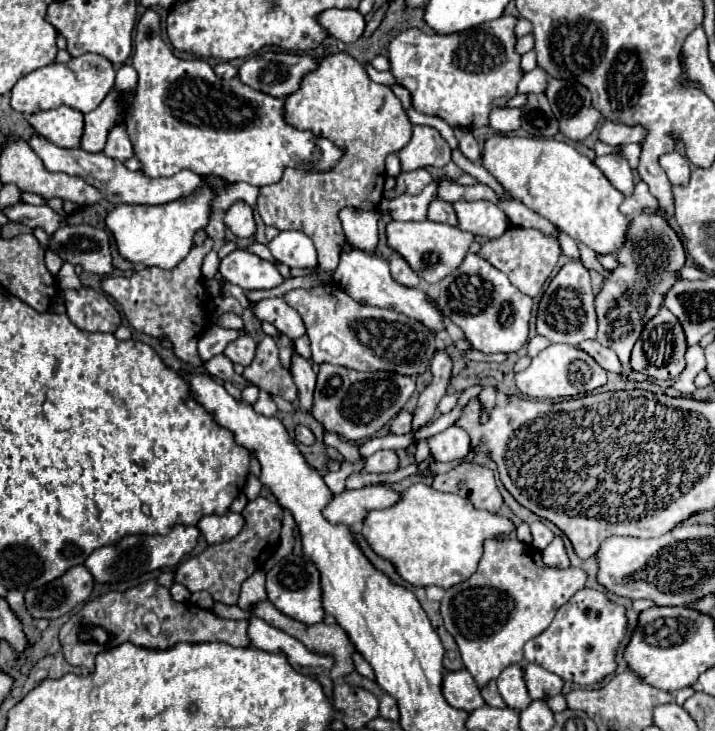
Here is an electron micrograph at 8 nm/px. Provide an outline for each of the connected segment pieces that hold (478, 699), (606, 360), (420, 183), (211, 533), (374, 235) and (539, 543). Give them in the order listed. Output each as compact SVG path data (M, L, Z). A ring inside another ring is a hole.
M468 670L448 672L442 684L444 698L450 706L466 712L474 712L476 708L484 706L484 698L480 696L480 688L476 686L472 674Z
M584 340L584 342L580 344L580 348L582 348L584 352L588 352L604 370L614 372L614 374L624 372L624 366L620 364L616 352L612 352L612 348L602 346L598 340Z
M424 168L414 172L400 172L396 176L396 186L392 190L384 190L384 198L396 198L400 194L420 194L430 182L432 176Z
M228 512L224 516L202 516L198 522L198 530L202 532L208 544L220 544L224 540L230 540L240 532L242 526L244 526L242 514L234 512Z
M344 208L340 210L340 220L344 234L348 242L354 248L360 248L362 252L376 252L378 244L378 222L380 214L378 212L366 212L366 210L354 210L354 208Z
M532 522L530 530L532 530L532 538L534 538L532 546L538 548L538 550L544 550L552 542L552 538L554 538L552 530L548 526L544 526L542 522Z

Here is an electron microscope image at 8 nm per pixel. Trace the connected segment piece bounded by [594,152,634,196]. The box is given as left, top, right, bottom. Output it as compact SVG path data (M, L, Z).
M622 152L598 156L594 164L602 170L602 174L612 182L614 188L618 188L624 196L630 196L634 192L634 182L632 182L632 168L628 160L624 158Z

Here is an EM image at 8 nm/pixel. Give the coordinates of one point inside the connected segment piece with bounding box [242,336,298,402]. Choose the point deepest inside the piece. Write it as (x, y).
(266, 372)

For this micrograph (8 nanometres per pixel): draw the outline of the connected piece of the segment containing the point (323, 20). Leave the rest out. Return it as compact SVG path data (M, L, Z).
M324 10L320 14L320 24L330 36L342 42L356 42L364 32L364 16L358 10Z

